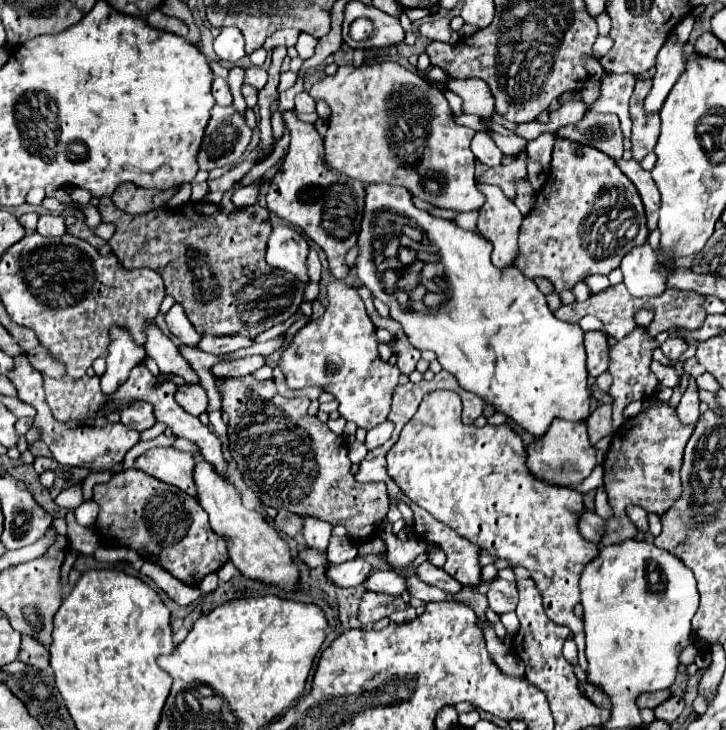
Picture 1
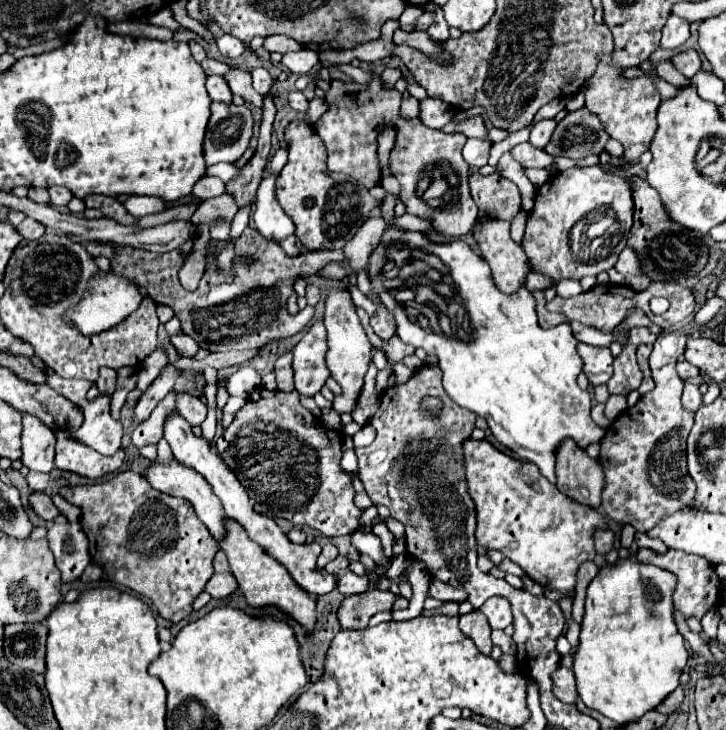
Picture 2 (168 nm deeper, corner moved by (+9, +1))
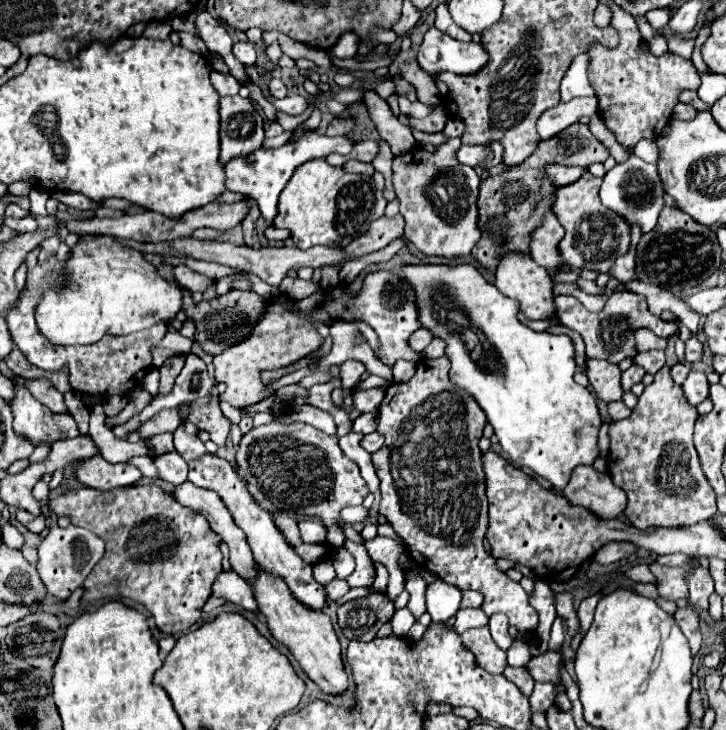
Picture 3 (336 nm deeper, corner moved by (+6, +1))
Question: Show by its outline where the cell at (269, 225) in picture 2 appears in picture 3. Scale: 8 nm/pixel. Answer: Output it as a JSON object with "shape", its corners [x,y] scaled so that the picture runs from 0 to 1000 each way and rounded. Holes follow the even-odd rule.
{"shape":[[[421,181],[410,192],[397,195],[386,203],[355,203],[347,211],[320,216],[320,222],[311,225],[311,258],[320,263],[331,263],[336,268],[347,268],[355,277],[361,296],[369,304],[375,304],[383,290],[383,268],[391,260],[391,255],[397,252],[397,247],[402,244],[402,236],[413,225],[419,225],[430,216],[446,216],[457,208],[479,211],[479,208],[485,208],[488,197],[490,195],[479,186],[449,186],[449,184],[438,184],[438,181]]]}

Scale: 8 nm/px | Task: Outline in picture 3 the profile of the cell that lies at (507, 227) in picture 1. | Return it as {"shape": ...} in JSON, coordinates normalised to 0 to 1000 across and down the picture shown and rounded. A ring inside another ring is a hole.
{"shape":[[[700,348],[700,351],[694,351],[686,370],[683,370],[680,389],[691,403],[711,411],[716,416],[716,425],[727,436],[733,436],[733,438],[763,438],[769,433],[766,419],[763,419],[760,378],[749,367],[738,364],[738,359],[733,353],[727,353],[727,348]]]}

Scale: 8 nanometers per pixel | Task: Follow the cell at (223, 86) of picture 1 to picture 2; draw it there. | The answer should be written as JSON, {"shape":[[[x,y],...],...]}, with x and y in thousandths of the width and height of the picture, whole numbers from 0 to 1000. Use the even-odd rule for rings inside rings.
{"shape":[[[285,104],[285,126],[288,126],[291,137],[318,142],[321,129],[318,129],[313,112],[310,112],[304,104]]]}

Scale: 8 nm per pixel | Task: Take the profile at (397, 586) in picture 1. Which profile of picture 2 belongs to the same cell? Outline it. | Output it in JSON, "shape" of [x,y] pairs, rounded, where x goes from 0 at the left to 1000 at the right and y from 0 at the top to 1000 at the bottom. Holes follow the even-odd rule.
{"shape":[[[478,781],[472,789],[467,789],[464,795],[464,805],[472,816],[483,816],[483,814],[497,814],[508,808],[508,795],[503,789],[492,789],[489,784]]]}

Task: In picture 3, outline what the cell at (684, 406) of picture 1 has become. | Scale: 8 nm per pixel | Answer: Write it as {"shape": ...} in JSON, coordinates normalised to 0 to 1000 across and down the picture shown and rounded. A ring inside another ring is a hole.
{"shape":[[[953,507],[953,510],[948,512],[948,518],[942,521],[939,532],[942,532],[942,540],[945,540],[948,551],[950,551],[953,556],[959,556],[959,553],[964,553],[964,551],[970,551],[970,548],[975,545],[975,532],[978,532],[978,526],[975,526],[975,518],[972,518],[970,510]]]}

